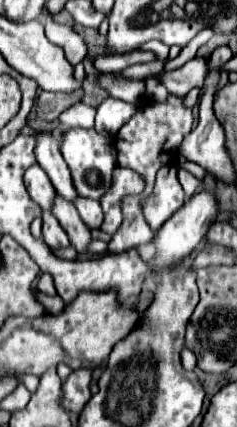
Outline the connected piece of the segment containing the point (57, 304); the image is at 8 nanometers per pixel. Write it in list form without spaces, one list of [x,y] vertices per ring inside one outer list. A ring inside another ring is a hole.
[[[37,290],[37,300],[41,302],[41,306],[47,308],[49,314],[59,314],[63,310],[63,306],[65,306],[65,302],[59,296],[47,296],[47,294],[43,294],[39,290]]]

